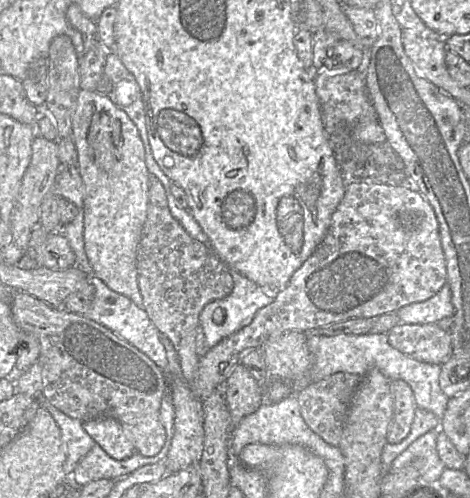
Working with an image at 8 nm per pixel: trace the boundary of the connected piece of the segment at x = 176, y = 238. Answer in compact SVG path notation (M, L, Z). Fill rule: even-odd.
M149 173L149 204L137 256L139 288L143 307L159 332L169 338L180 362L182 379L191 387L198 366L196 337L199 316L206 304L229 296L234 281L227 265L216 253L196 257L194 239L169 209L161 181Z

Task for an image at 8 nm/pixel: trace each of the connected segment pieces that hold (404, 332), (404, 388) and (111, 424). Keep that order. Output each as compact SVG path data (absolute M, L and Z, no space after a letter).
M398 324L387 335L393 348L420 362L441 366L452 355L451 334L437 324Z
M391 380L394 414L387 432L388 444L400 443L409 434L417 404L410 386L402 380Z
M103 417L85 421L83 429L115 460L125 460L136 453L123 426L114 418Z

